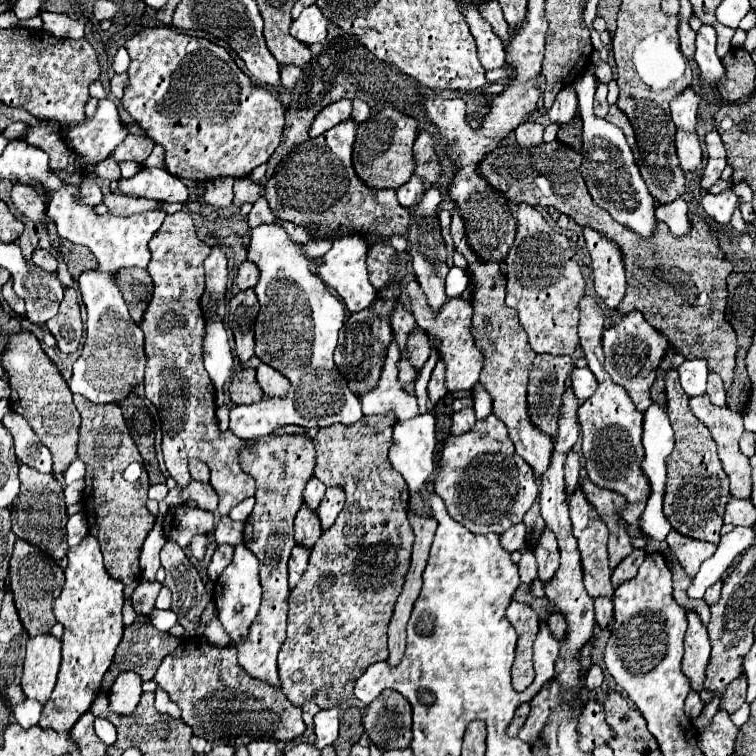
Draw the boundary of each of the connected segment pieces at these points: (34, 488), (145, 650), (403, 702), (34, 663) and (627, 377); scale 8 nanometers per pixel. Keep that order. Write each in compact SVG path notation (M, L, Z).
M21 464L19 466L19 478L21 478L21 494L11 506L11 522L13 532L17 538L41 548L55 560L61 560L67 552L67 506L63 500L63 488L55 480L53 474L39 474L37 470Z
M137 616L137 620L135 620L131 626L127 626L125 632L123 632L123 640L121 640L117 652L115 652L113 664L109 666L109 670L107 670L105 676L103 676L101 692L107 694L109 688L111 688L111 684L113 684L113 680L115 680L123 670L133 670L133 672L137 672L143 680L151 680L151 678L155 676L161 660L163 660L167 654L171 654L171 652L181 644L181 640L183 640L181 636L177 638L177 636L171 636L169 632L157 630L157 628L151 624L149 616Z
M383 690L365 710L363 726L379 748L405 748L411 744L411 704L395 690Z
M35 636L27 642L25 672L21 688L27 698L45 704L57 684L61 666L61 640L55 636Z
M629 312L623 316L623 320L617 326L611 326L603 332L603 350L605 350L605 368L613 382L627 388L627 392L633 396L637 408L643 412L649 408L649 388L655 380L655 370L661 358L665 356L669 348L669 342L665 340L659 330L655 330L641 312Z

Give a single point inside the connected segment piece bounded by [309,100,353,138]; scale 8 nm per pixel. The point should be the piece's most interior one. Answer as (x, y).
(334, 114)

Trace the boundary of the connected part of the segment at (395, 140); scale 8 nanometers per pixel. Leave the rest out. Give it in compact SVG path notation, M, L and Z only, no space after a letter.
M385 108L357 126L357 140L353 144L353 166L357 174L371 184L371 188L399 188L415 172L413 142L417 138L417 120L401 114L395 108Z

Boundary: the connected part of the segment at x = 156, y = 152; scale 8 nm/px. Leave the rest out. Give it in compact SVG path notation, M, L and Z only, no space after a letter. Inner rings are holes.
M155 145L149 157L145 160L144 166L149 168L157 167L165 170L164 154L165 152L163 147L160 145Z

